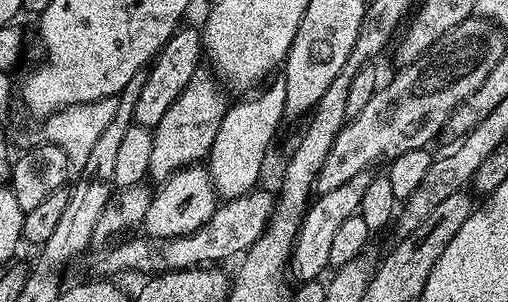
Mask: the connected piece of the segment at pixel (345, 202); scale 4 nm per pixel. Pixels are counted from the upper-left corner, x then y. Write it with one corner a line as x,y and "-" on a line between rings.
371,172
354,175
354,179
350,179
350,183
342,183
342,187
334,187
334,191
326,191
319,194
309,204
296,236
296,245
292,249
290,273
297,282
303,283
317,280
321,276
320,272
329,268
328,260
330,259
330,247
333,243
334,235
337,233
338,227
346,219
359,214
362,194
366,191
366,187
370,187
372,178
373,174

